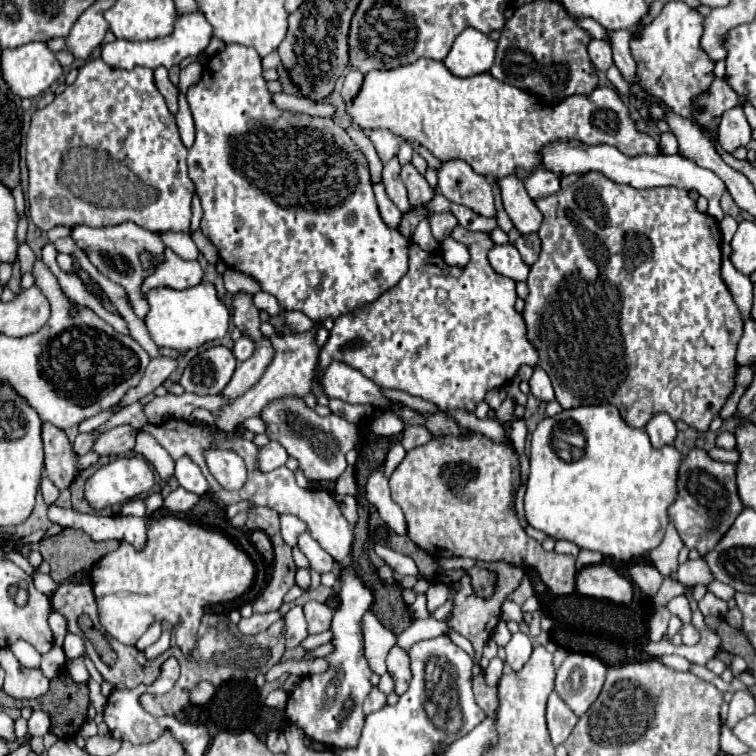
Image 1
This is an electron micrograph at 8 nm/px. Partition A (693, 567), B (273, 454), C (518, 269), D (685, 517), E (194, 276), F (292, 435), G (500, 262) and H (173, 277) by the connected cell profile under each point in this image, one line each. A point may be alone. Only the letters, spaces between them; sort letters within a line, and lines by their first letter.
A
B
C G
D
E H
F

